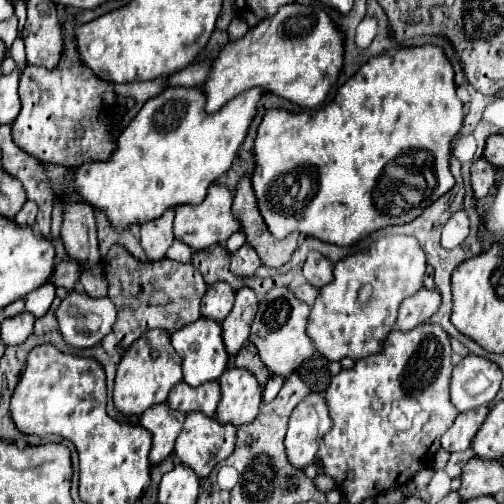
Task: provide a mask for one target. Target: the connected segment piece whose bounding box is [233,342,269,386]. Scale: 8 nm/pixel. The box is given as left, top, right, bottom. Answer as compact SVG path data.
M247 342L247 344L241 348L241 352L235 356L233 362L235 362L237 368L249 370L249 372L257 378L259 386L265 386L269 374L265 372L265 364L261 364L261 358L257 356L257 348L253 348L253 342Z

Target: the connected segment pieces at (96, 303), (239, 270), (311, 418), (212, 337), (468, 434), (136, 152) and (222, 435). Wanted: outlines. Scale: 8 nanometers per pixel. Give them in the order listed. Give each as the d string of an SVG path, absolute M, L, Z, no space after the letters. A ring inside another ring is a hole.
M69 292L57 310L59 330L69 346L89 348L95 346L107 336L113 328L117 310L109 298L91 298L85 292ZM89 314L97 314L101 324L99 328L89 328Z
M245 244L241 246L237 252L231 254L231 272L235 276L243 276L243 278L249 278L255 274L255 270L261 266L261 260L257 256L257 252Z
M309 394L291 414L285 436L287 460L303 470L315 462L321 436L331 428L329 412L321 394Z
M199 318L193 324L183 326L181 330L177 330L171 336L171 344L175 348L175 352L181 356L181 366L183 366L183 380L189 386L201 386L203 382L211 382L217 380L225 368L227 368L227 352L225 352L225 344L221 338L221 324L213 322L209 318Z
M479 406L475 410L461 412L455 424L441 436L441 446L449 452L461 452L461 450L471 448L471 440L477 434L477 430L481 428L481 424L485 422L487 412L489 412L487 406Z
M201 88L163 90L159 96L147 100L121 132L109 160L81 164L75 170L75 190L81 202L103 210L117 232L155 220L167 208L201 204L207 188L231 168L257 112L261 94L253 88L225 104L221 112L207 114Z
M191 412L191 414L187 414L183 430L175 442L173 456L179 464L191 468L199 478L207 478L209 472L233 452L235 438L237 438L235 432L237 430L233 426L223 426L215 418L201 416L201 412Z

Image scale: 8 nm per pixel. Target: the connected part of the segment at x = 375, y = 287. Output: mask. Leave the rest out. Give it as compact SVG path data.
M383 236L367 250L361 250L337 262L333 268L333 282L319 290L309 314L307 336L311 338L315 350L329 362L341 360L345 356L359 360L379 352L385 336L395 328L399 304L421 288L423 274L425 274L425 252L421 250L421 246L413 236Z

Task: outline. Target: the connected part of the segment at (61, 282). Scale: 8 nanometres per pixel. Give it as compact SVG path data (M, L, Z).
M65 260L61 264L55 266L49 282L55 286L55 288L65 288L65 290L73 290L77 280L79 280L79 274L81 274L81 266L75 262L75 260Z

